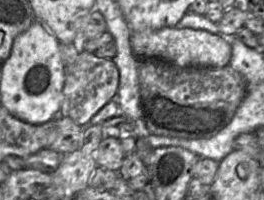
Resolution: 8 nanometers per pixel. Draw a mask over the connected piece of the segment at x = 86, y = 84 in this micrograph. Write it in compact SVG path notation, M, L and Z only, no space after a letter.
M85 50L81 51L75 62L65 68L65 83L63 86L63 101L59 117L71 119L79 126L89 125L91 118L96 115L117 93L119 86L119 71L112 59L97 57Z

